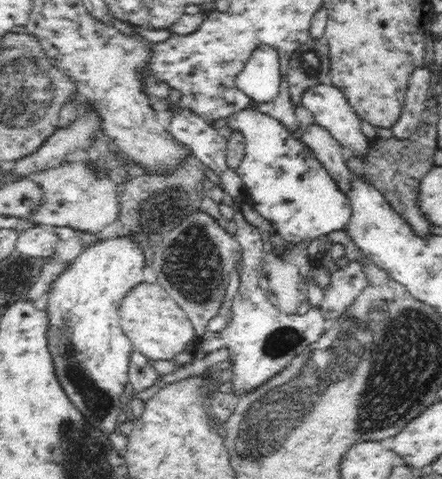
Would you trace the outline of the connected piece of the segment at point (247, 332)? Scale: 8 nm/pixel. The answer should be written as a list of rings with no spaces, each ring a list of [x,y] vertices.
[[[225,171],[225,174],[220,176],[220,181],[228,199],[232,199],[231,206],[235,209],[233,219],[237,229],[233,236],[242,247],[243,267],[239,289],[235,293],[231,307],[229,325],[218,334],[207,331],[201,337],[198,347],[206,353],[227,347],[230,365],[226,371],[232,387],[229,393],[245,396],[262,387],[263,383],[267,383],[273,375],[277,375],[277,372],[283,371],[308,345],[319,341],[327,331],[329,321],[325,320],[320,306],[311,307],[304,316],[287,315],[275,308],[263,285],[262,264],[268,250],[267,246],[261,240],[260,231],[243,219],[239,209],[240,203],[247,200],[242,179],[235,171]]]

